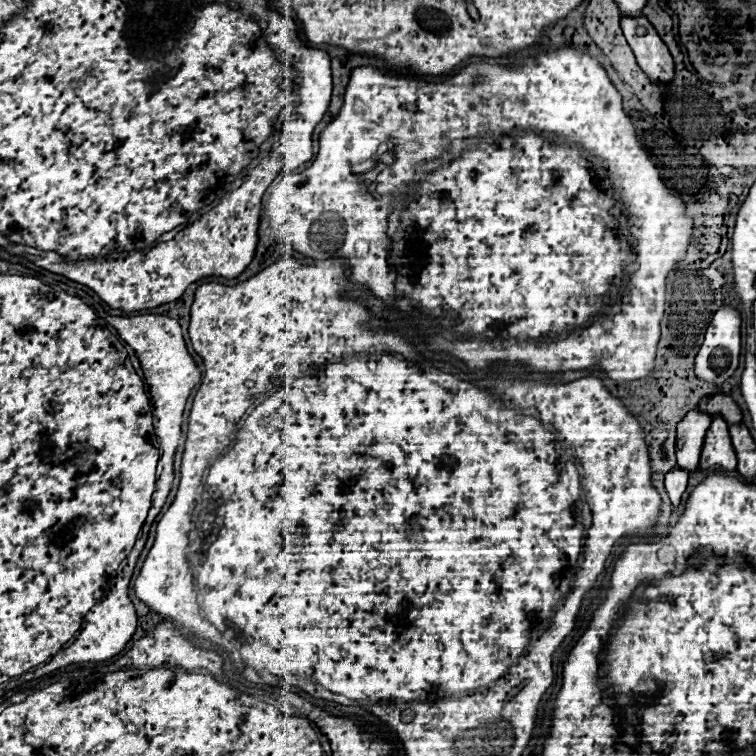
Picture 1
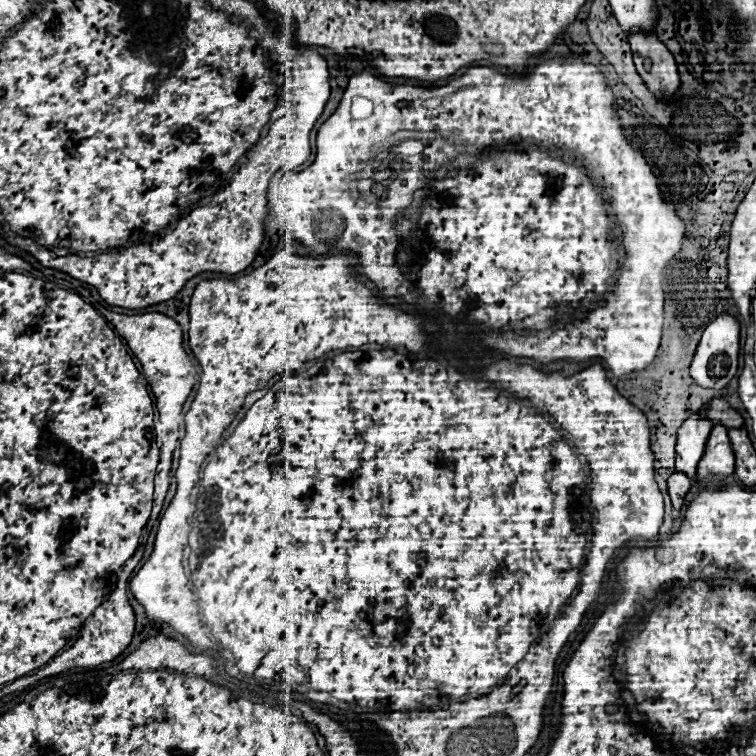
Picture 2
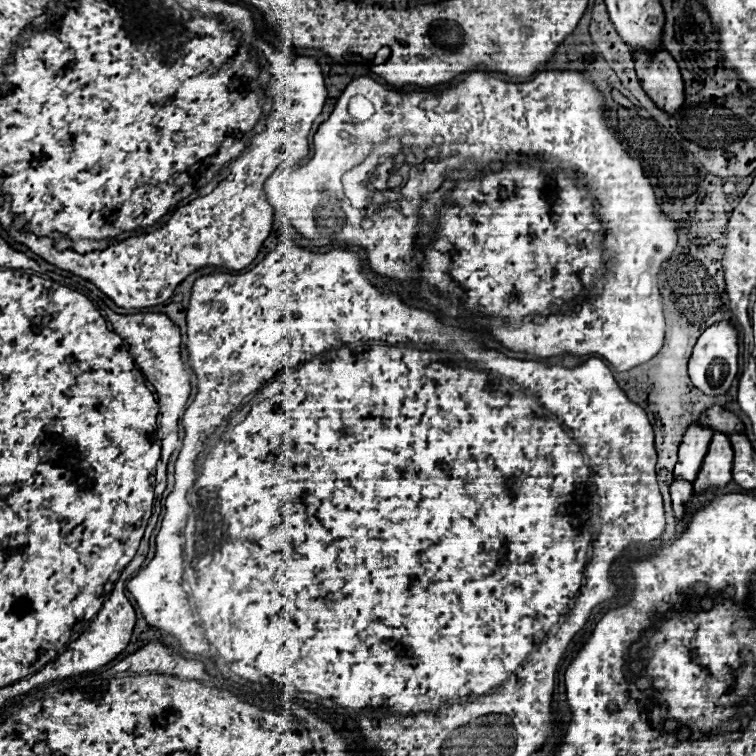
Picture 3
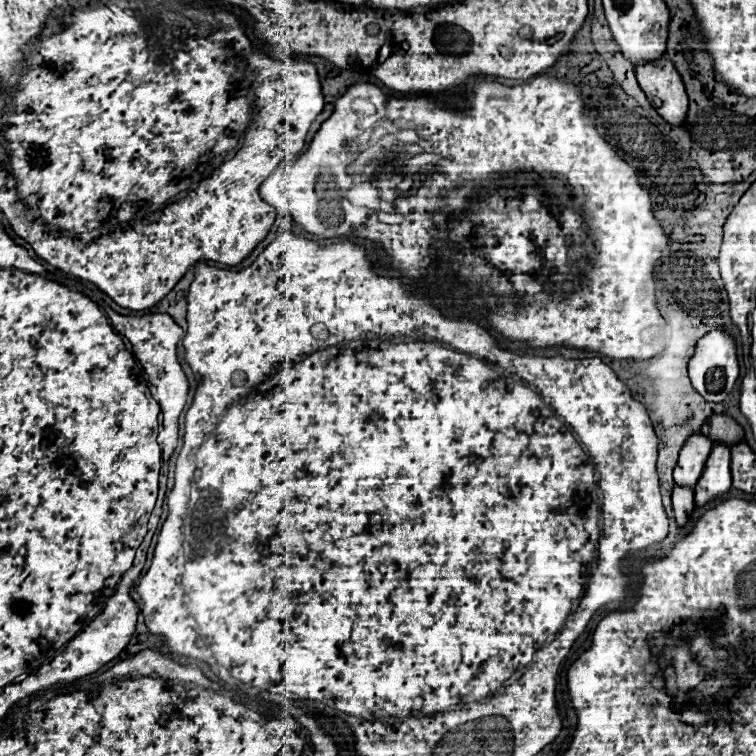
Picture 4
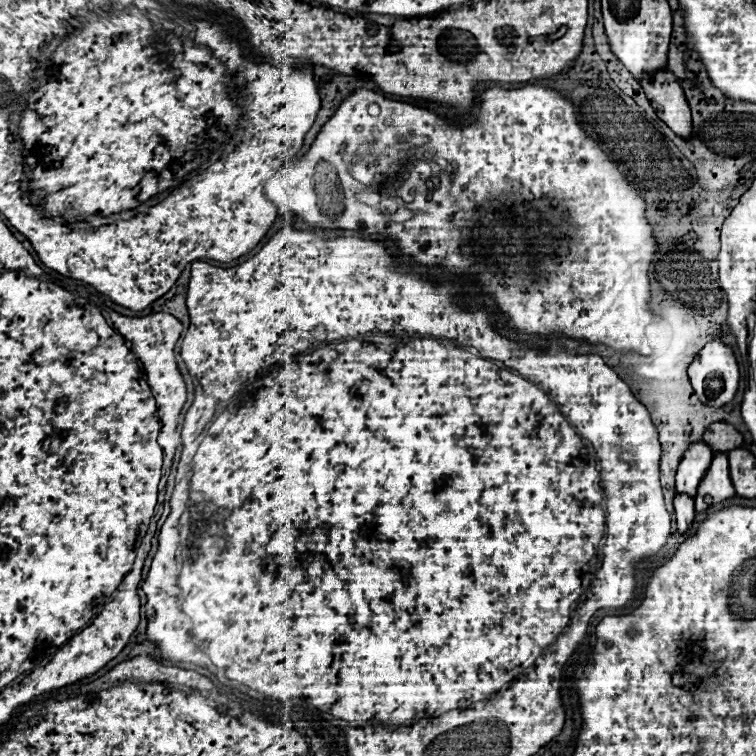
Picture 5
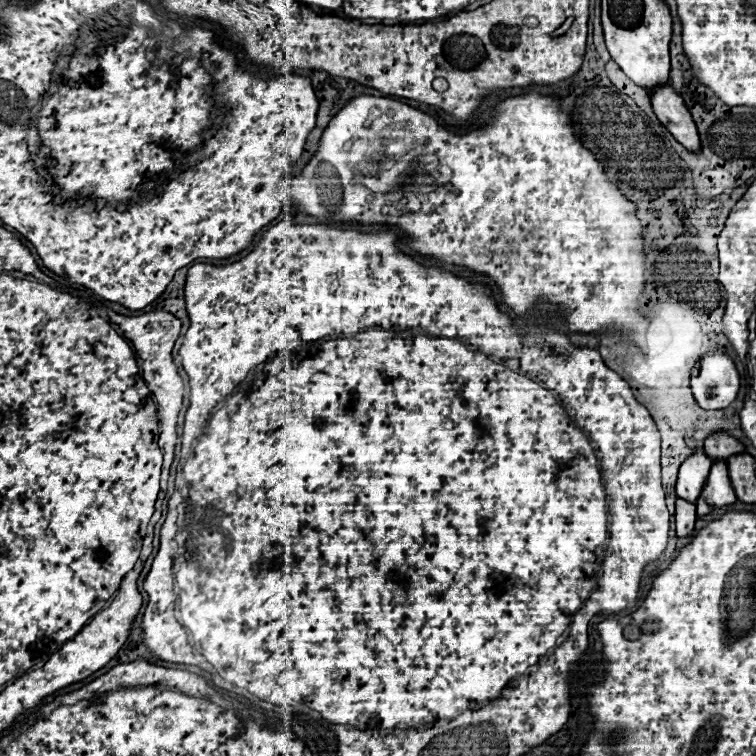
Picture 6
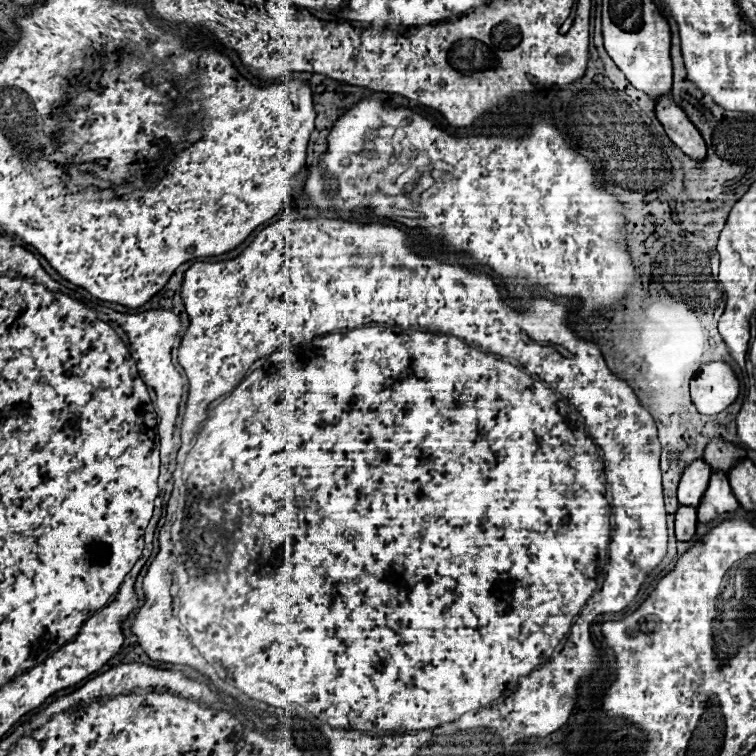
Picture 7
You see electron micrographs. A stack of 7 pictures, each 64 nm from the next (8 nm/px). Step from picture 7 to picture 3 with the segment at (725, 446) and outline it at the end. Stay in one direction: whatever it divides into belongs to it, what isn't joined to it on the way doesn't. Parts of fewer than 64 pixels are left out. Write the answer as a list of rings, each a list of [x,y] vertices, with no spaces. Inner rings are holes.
[[[712,406],[712,408],[708,408],[708,410],[702,414],[700,422],[706,424],[706,426],[710,426],[714,432],[724,432],[724,434],[728,434],[728,436],[734,434],[734,432],[744,432],[742,420],[740,420],[734,412],[726,410],[726,408],[722,408],[722,406]]]

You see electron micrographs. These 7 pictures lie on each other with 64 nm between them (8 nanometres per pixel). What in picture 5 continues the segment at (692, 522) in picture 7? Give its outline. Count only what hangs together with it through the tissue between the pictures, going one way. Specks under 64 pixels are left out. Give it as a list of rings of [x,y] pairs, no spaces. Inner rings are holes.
[[[676,494],[674,496],[674,512],[676,512],[676,524],[678,532],[684,534],[694,518],[694,498],[686,494]]]

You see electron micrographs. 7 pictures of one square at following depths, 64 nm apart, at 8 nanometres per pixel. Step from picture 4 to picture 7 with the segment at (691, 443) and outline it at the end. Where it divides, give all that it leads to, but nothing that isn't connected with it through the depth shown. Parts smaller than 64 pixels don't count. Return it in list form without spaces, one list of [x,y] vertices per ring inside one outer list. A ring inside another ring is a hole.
[[[698,458],[694,462],[690,462],[680,478],[678,484],[678,500],[680,504],[688,504],[688,506],[698,506],[706,488],[708,488],[708,480],[710,480],[710,466]]]

